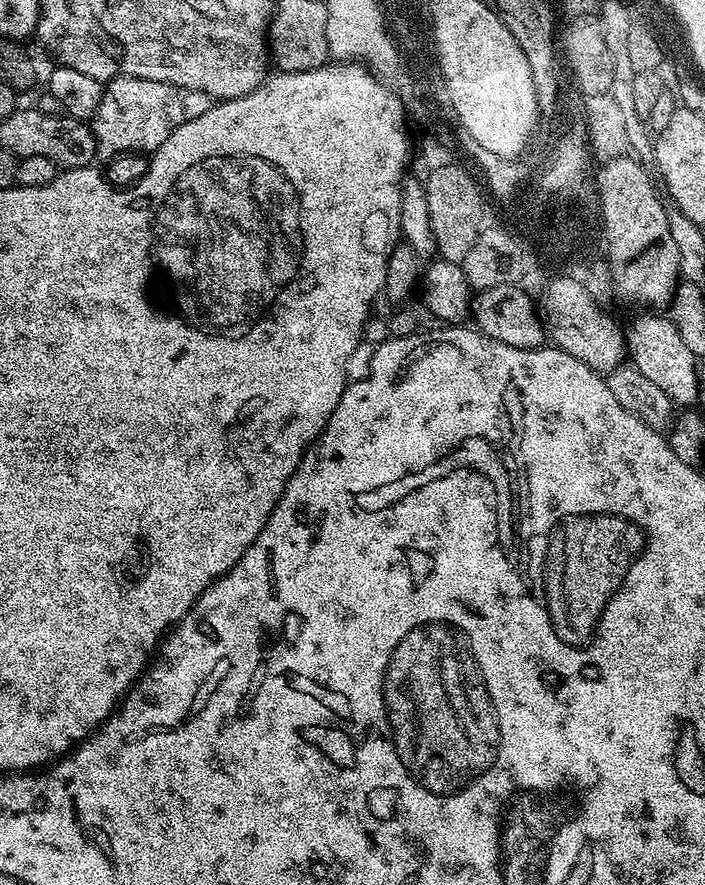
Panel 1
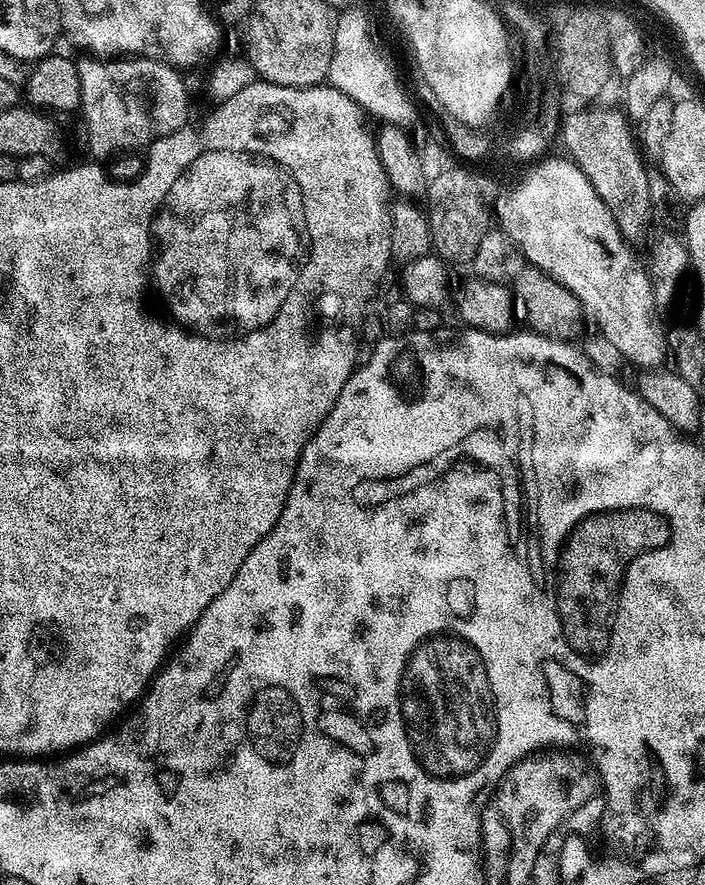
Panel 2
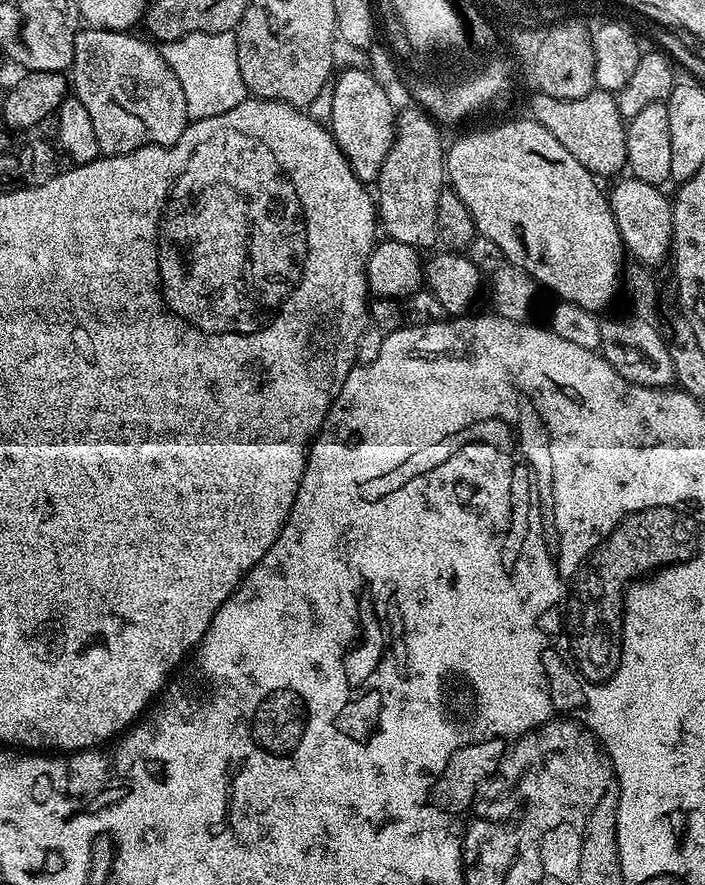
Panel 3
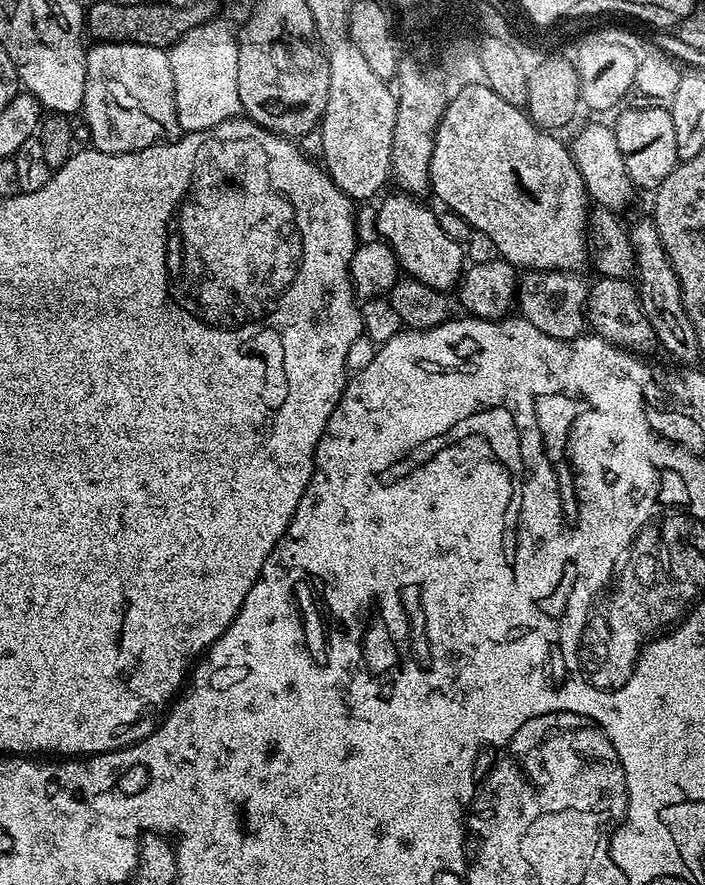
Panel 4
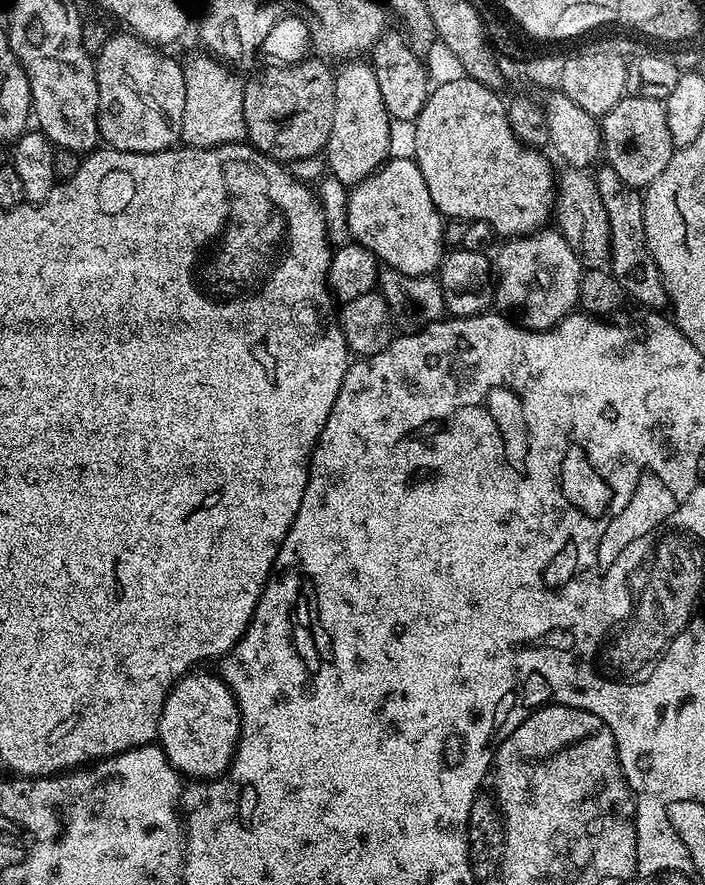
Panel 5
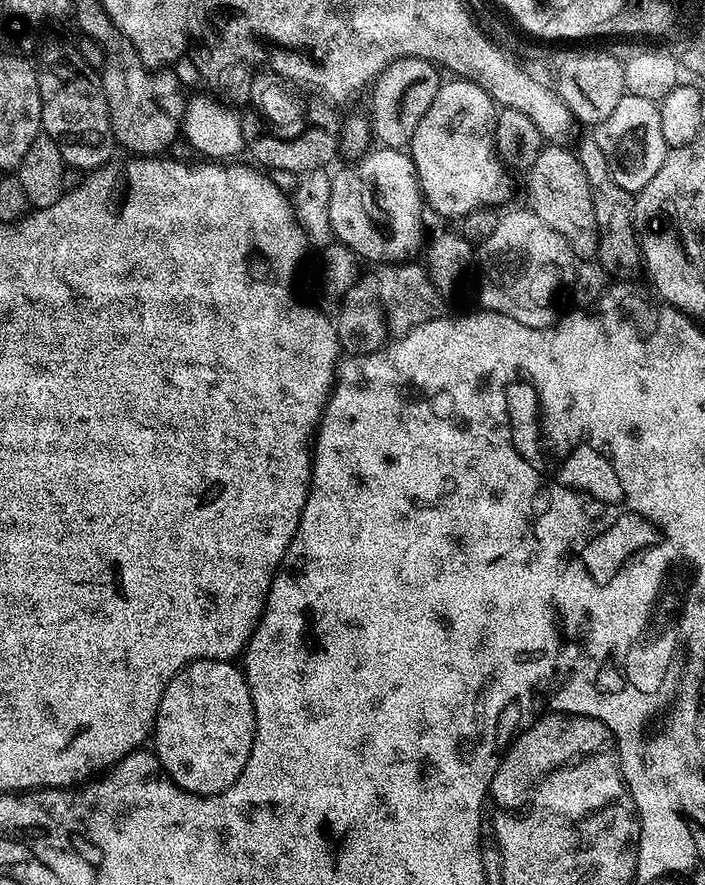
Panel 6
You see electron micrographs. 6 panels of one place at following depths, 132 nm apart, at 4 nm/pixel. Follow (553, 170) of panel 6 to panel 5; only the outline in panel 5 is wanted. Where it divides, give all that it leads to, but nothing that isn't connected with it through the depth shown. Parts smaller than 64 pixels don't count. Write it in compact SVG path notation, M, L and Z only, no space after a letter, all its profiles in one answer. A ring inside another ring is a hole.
M565 167L563 171L559 173L555 186L555 227L564 235L570 250L585 269L605 267L612 258L610 218L606 218L606 206L602 206L602 198L598 198L596 177L582 168Z

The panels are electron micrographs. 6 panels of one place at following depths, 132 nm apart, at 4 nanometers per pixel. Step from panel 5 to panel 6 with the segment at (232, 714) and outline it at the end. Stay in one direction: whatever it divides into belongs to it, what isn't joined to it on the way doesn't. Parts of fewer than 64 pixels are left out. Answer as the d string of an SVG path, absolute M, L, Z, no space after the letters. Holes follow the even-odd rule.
M205 657L176 672L166 686L152 731L153 753L173 783L196 795L224 792L245 768L256 715L243 671L233 661Z

